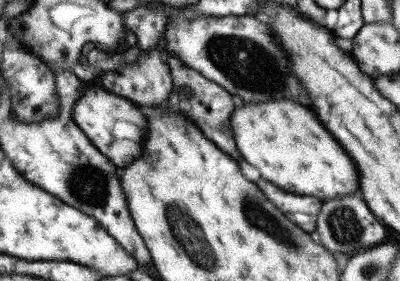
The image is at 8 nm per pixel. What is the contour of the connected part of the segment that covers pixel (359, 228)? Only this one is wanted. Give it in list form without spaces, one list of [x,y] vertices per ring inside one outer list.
[[[356,192],[342,196],[338,200],[323,200],[316,217],[313,235],[326,250],[352,254],[352,256],[384,242],[383,225],[370,212],[362,196],[358,196]]]

